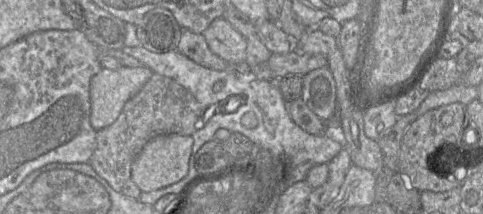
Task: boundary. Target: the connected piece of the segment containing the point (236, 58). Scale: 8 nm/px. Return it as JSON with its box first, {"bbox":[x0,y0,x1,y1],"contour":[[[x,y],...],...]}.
{"bbox":[202,19,247,69],"contour":[[[215,19],[202,35],[214,54],[232,66],[246,69],[247,39],[227,20]]]}

